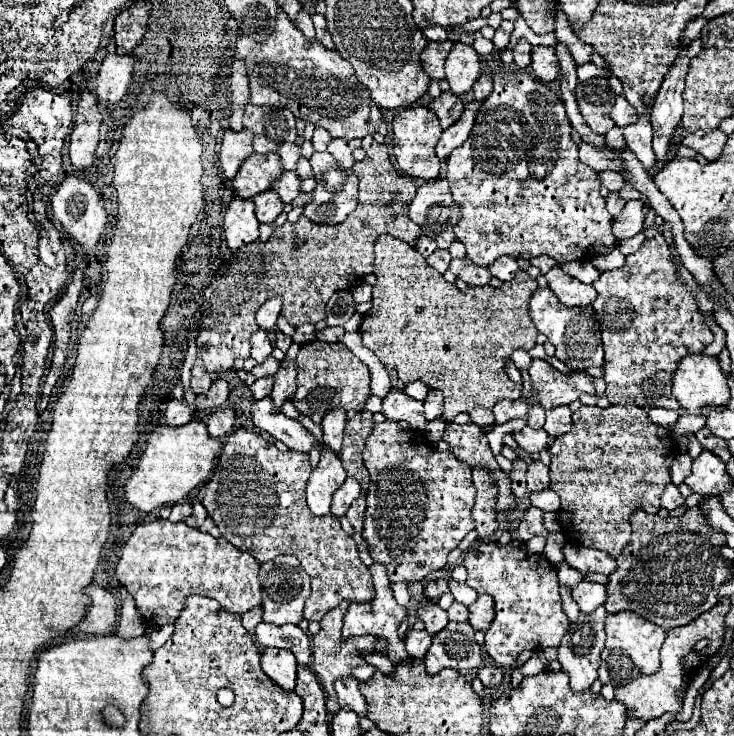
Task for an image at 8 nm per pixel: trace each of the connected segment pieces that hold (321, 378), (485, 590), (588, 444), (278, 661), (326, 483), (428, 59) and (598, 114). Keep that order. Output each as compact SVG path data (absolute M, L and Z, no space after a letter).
M315 340L303 344L297 352L297 390L293 396L293 406L315 424L321 424L323 416L333 408L359 412L371 396L369 380L369 368L359 362L343 342L329 344Z
M513 540L505 546L501 546L499 542L479 542L473 548L469 548L461 560L469 574L467 584L475 588L479 594L489 594L495 600L495 620L491 628L485 632L485 648L499 666L513 666L523 650L541 652L549 646L557 648L563 634L569 630L569 620L561 610L557 572L545 562L541 562L539 566L539 558L541 556L537 554L527 554L525 546L519 540Z
M635 404L623 406L581 406L573 414L573 428L555 438L549 448L551 452L551 486L561 498L561 510L557 514L559 524L573 544L603 550L613 558L619 558L621 550L629 544L631 524L629 518L635 510L657 514L661 508L661 492L671 482L669 468L677 456L675 442L667 428L653 424L643 408Z
M267 648L261 656L263 672L281 688L293 690L297 680L297 660L291 650Z
M325 448L321 452L319 466L311 472L311 478L307 480L307 488L305 488L309 510L315 516L327 516L327 512L331 512L333 494L345 482L345 478L347 474L345 468L341 466L339 456Z
M451 40L429 42L427 48L421 52L421 66L423 66L423 70L431 78L435 78L435 80L443 80L445 78L443 64L445 64L445 58L447 58L447 54L449 54L451 48L453 48Z
M591 78L591 80L579 82L579 88L575 94L577 94L579 112L583 112L587 126L595 134L605 134L609 128L615 126L609 112L615 104L617 94L609 88L605 78Z

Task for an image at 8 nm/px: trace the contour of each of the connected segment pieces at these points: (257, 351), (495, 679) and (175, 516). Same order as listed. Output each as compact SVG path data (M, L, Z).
M258 329L251 337L251 358L261 362L271 354L273 346L269 342L269 336L263 329Z
M483 666L483 668L477 670L477 676L479 676L479 680L483 682L485 688L495 688L503 680L503 672L501 672L499 666Z
M177 502L177 504L171 508L169 520L171 520L171 522L183 522L189 514L191 514L191 504L189 504L189 502Z

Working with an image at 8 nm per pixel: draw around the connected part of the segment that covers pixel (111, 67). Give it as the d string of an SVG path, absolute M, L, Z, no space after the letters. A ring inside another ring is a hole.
M111 52L105 58L101 72L99 72L99 80L97 80L99 82L99 86L97 86L99 100L107 98L107 102L119 102L127 94L131 78L133 78L133 58ZM107 88L113 90L111 98L109 98L111 90L107 90Z

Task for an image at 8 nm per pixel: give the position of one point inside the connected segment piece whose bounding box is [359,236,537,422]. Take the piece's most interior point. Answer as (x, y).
(460, 344)

